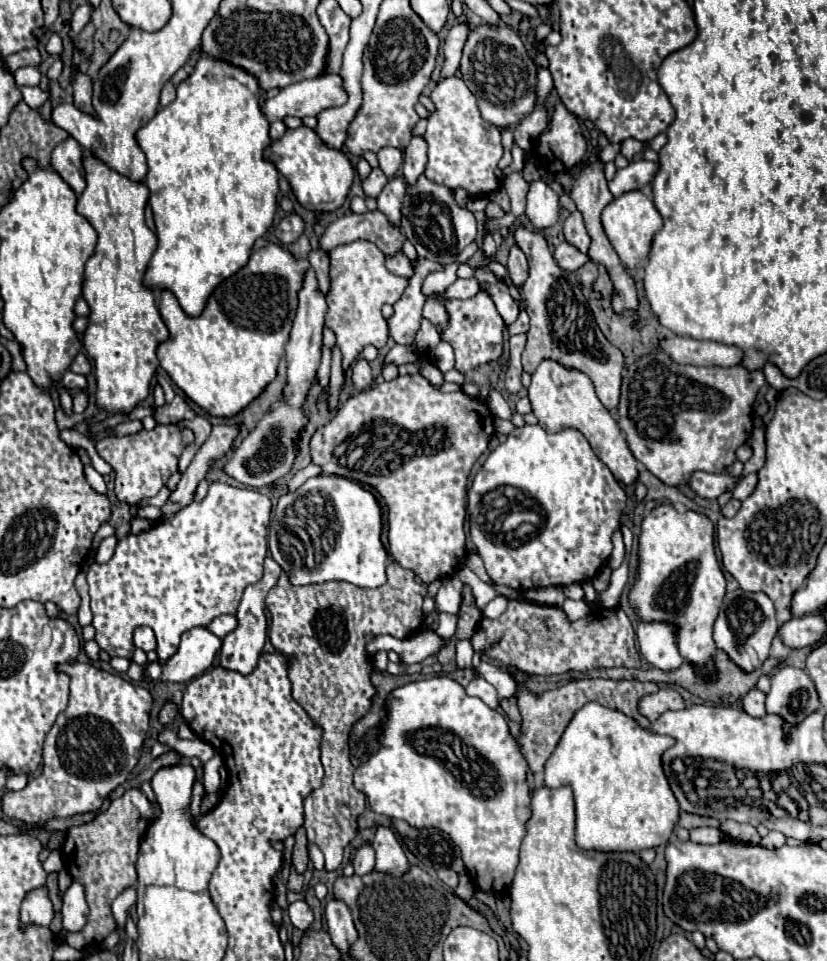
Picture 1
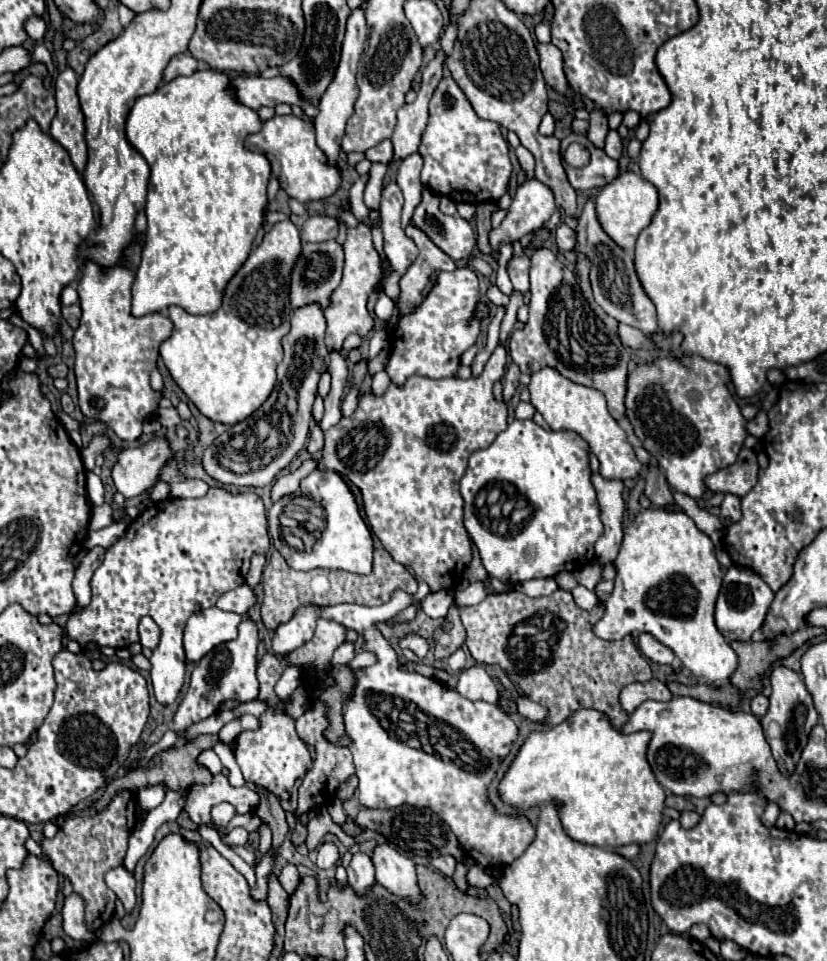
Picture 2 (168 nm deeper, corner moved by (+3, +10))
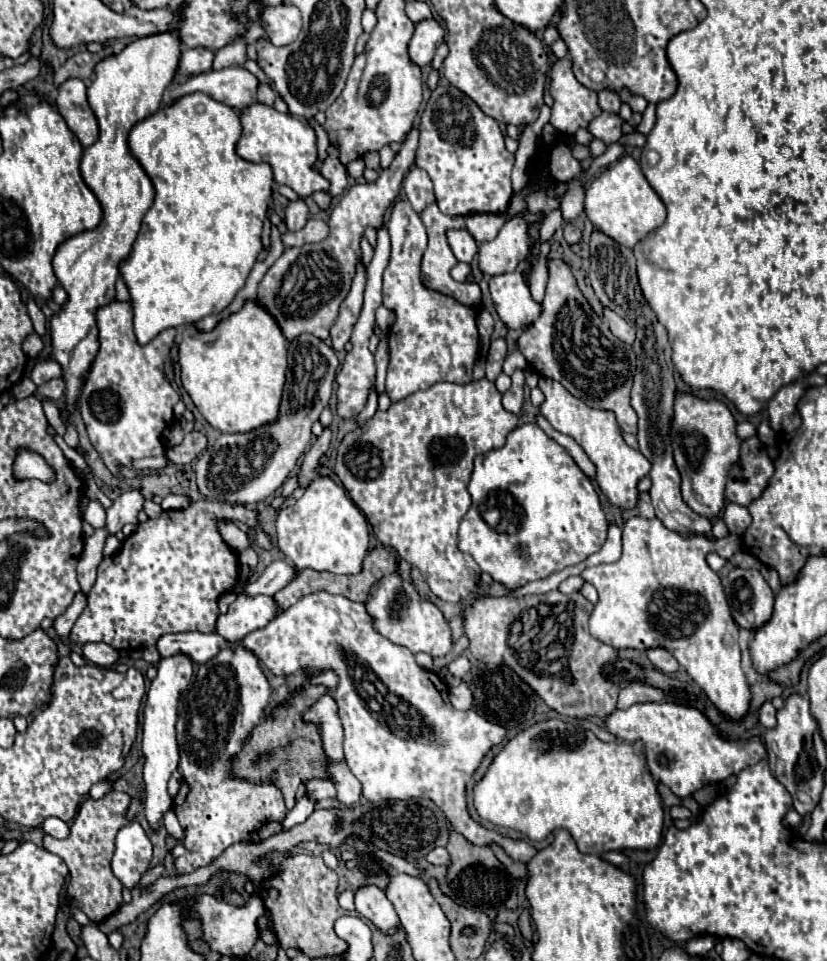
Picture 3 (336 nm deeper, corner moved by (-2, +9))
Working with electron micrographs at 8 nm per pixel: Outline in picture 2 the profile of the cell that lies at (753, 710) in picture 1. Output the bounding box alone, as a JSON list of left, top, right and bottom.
[750,692,768,716]

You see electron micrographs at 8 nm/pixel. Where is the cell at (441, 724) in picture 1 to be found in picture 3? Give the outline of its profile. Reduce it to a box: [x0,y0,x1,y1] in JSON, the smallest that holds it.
[157,591,535,861]

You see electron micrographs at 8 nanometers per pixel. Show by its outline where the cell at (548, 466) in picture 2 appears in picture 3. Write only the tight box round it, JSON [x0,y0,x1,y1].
[457,425,607,589]

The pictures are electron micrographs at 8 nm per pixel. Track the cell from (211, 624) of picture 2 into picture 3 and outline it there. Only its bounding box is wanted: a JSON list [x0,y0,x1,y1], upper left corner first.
[215,593,281,641]

